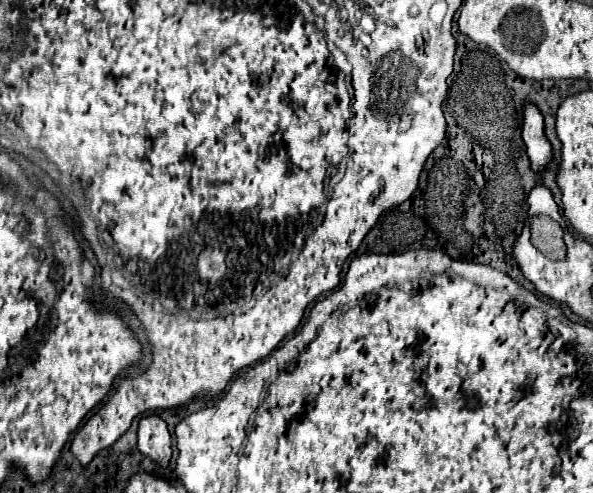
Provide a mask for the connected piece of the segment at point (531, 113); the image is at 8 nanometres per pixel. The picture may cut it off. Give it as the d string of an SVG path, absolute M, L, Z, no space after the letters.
M531 102L523 104L523 128L521 136L527 148L527 156L531 160L531 168L539 174L541 168L551 160L551 144L543 134L543 116L539 108Z

